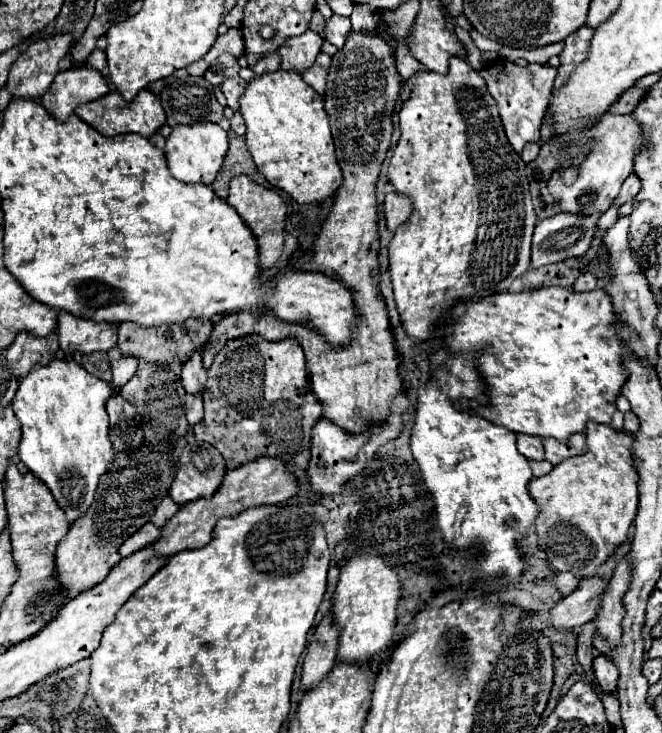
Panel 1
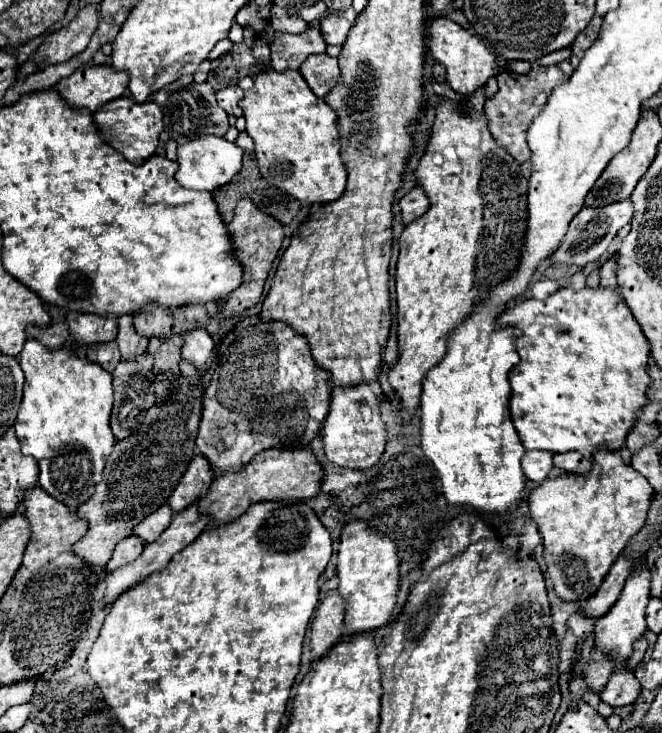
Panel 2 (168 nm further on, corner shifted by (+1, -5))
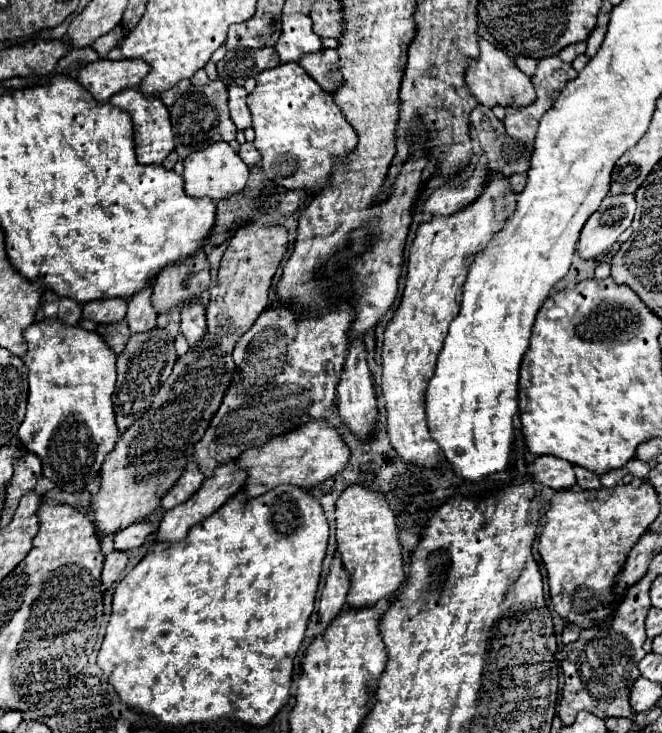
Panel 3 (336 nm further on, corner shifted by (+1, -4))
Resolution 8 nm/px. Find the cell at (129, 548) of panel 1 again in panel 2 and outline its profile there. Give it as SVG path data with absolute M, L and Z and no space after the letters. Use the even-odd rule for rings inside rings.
M125 537L113 551L113 557L111 561L107 563L107 571L113 571L113 569L119 569L131 561L135 561L139 555L141 555L141 549L143 549L143 539L141 537Z

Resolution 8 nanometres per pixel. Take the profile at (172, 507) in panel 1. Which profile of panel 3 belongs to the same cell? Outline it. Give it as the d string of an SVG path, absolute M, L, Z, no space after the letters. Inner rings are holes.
M137 522L125 530L119 530L115 534L115 550L127 552L133 548L139 548L151 530L153 530L153 526L149 522Z

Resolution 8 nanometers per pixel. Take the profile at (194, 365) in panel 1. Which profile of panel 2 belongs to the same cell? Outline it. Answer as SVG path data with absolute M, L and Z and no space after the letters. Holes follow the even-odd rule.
M195 329L187 337L183 337L185 343L181 347L181 355L185 361L189 361L197 371L207 371L207 365L211 361L211 353L215 347L215 341L205 329Z

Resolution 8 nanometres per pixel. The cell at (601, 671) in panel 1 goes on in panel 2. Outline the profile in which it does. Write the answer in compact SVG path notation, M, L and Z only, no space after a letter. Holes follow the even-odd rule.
M621 671L611 675L611 681L607 681L607 685L603 687L601 699L611 707L621 707L635 703L639 693L641 693L639 681L631 673Z

